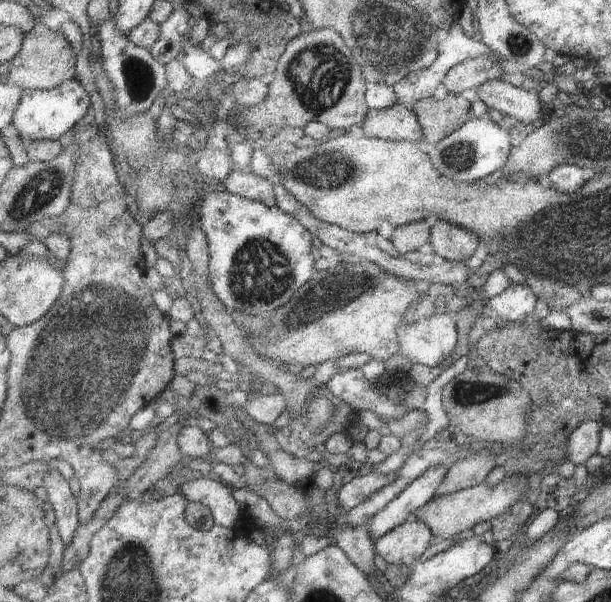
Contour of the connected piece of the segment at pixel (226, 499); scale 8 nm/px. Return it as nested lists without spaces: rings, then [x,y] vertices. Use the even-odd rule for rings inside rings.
[[[211,474],[202,479],[187,481],[178,493],[183,494],[190,502],[206,504],[214,514],[218,528],[233,528],[239,518],[241,510],[232,490],[225,482]]]

